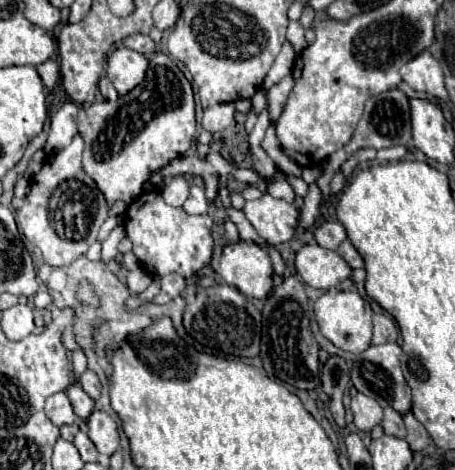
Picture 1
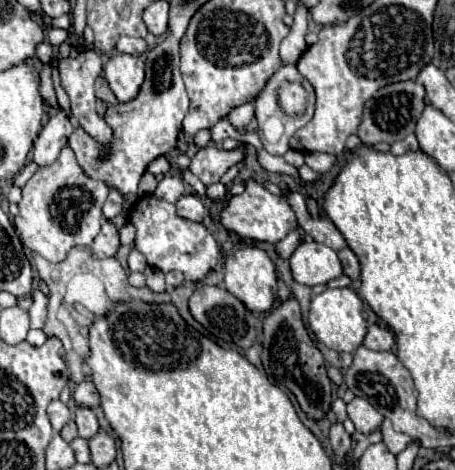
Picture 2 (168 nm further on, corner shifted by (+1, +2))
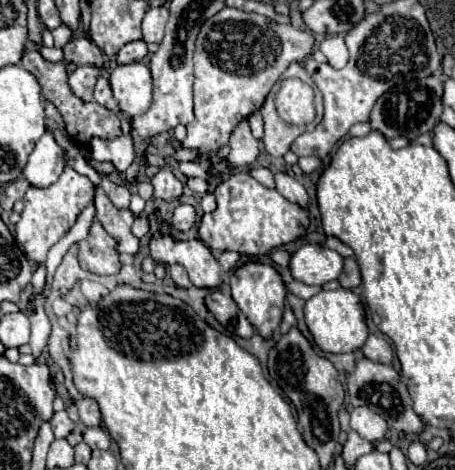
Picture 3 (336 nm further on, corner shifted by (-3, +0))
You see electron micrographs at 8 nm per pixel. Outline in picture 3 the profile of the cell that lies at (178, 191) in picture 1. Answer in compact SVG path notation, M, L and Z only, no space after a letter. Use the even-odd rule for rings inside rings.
M162 167L154 179L154 197L162 199L162 201L176 201L182 195L182 183L178 177L174 177L174 173L168 167Z

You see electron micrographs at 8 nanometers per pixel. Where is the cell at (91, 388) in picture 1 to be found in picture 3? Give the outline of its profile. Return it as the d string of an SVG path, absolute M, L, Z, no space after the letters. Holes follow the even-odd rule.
M82 397L76 401L76 407L78 407L78 415L80 415L80 421L84 425L100 425L100 407L94 399L90 397Z

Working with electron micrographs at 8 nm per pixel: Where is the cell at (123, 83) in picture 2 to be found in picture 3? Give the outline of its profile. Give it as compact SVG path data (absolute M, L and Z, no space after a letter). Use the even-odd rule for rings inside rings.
M144 63L118 65L110 73L110 87L122 113L128 117L142 115L152 105L152 79Z

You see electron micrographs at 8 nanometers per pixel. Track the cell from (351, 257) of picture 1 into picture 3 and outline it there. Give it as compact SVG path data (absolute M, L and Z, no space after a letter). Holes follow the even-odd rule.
M354 257L344 259L344 271L342 271L342 275L340 275L338 281L340 281L340 285L342 285L344 289L356 289L356 287L362 283L360 267L358 267L358 263L356 263Z

